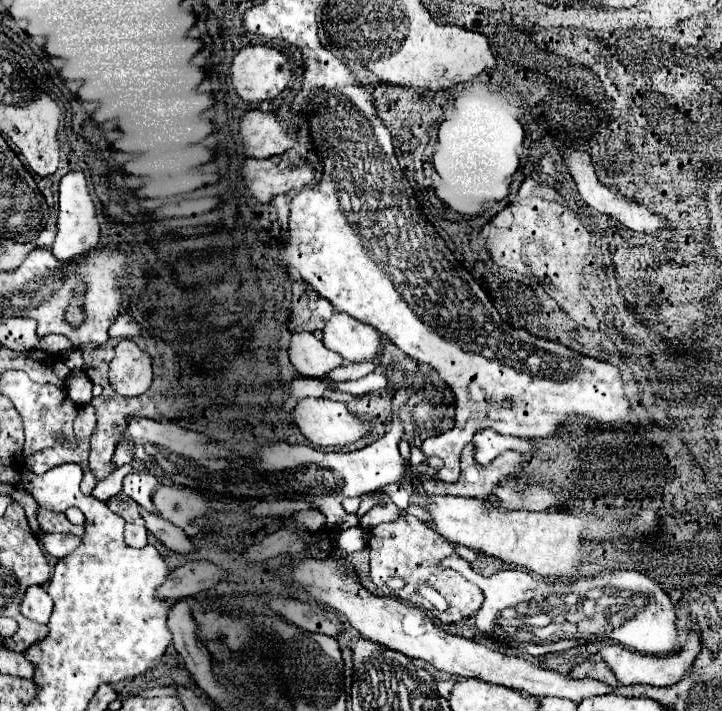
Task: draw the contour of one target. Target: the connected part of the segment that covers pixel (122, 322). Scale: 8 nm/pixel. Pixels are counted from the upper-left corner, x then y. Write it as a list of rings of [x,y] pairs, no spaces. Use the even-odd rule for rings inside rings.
[[[121,314],[115,324],[111,326],[111,330],[115,330],[115,338],[117,336],[125,336],[125,338],[135,338],[135,336],[143,336],[143,328],[141,324],[129,316],[129,314]]]

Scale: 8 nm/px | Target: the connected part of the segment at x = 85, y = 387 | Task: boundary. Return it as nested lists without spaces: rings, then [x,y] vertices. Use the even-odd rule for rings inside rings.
[[[81,370],[69,374],[69,378],[67,378],[67,394],[75,404],[79,404],[79,406],[89,404],[93,400],[91,390],[93,390],[93,382]]]

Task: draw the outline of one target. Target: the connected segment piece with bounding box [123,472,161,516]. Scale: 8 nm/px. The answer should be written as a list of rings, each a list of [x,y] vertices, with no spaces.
[[[131,472],[123,478],[123,492],[133,498],[139,506],[143,506],[145,510],[149,510],[151,514],[159,514],[159,510],[153,506],[151,502],[151,494],[157,490],[159,480],[155,476],[149,474],[141,474],[141,472]]]

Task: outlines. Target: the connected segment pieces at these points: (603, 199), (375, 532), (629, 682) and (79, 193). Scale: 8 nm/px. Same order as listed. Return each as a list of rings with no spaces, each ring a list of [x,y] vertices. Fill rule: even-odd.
[[[561,146],[561,152],[563,152],[563,156],[565,156],[567,168],[569,168],[569,172],[571,172],[573,180],[575,180],[575,184],[577,184],[577,190],[579,190],[581,198],[583,198],[583,200],[585,200],[591,208],[595,208],[597,212],[607,214],[607,216],[611,216],[611,218],[619,220],[621,224],[625,224],[625,226],[627,226],[627,228],[631,228],[631,230],[637,230],[637,232],[661,232],[661,236],[671,238],[671,234],[665,230],[665,222],[663,222],[659,216],[655,216],[653,212],[649,212],[649,210],[645,210],[645,208],[637,206],[637,204],[633,204],[633,202],[629,202],[625,196],[621,196],[621,194],[613,192],[611,188],[603,186],[603,184],[597,180],[595,168],[593,168],[591,158],[589,158],[589,154],[587,154],[587,152],[581,152],[581,150],[571,150],[571,148],[563,148],[563,146]]]
[[[405,512],[405,516],[401,514],[395,522],[385,522],[385,524],[371,528],[367,546],[371,552],[371,580],[375,582],[379,590],[383,590],[385,596],[395,596],[395,598],[409,600],[409,602],[415,602],[417,606],[427,608],[429,602],[423,600],[415,592],[417,584],[427,584],[435,588],[449,602],[447,612],[443,612],[443,618],[439,618],[443,624],[453,624],[463,618],[469,618],[473,612],[481,608],[483,604],[481,588],[477,584],[471,584],[467,578],[463,578],[453,568],[441,568],[441,560],[455,554],[455,546],[447,544],[445,540],[439,540],[435,532],[427,532],[427,528],[423,528],[423,524],[419,524],[415,516]],[[393,576],[399,576],[405,580],[405,586],[401,590],[391,590],[387,586],[387,580]]]
[[[695,632],[689,634],[687,638],[687,644],[677,652],[677,654],[671,654],[671,656],[649,656],[649,654],[639,654],[639,652],[631,652],[619,644],[611,644],[611,646],[605,646],[601,652],[599,652],[599,658],[613,670],[617,682],[621,686],[633,686],[633,684],[647,684],[647,686],[673,686],[675,682],[679,682],[685,674],[689,674],[691,670],[691,664],[695,660],[695,656],[699,654],[701,650],[701,642],[699,642],[699,636]]]
[[[69,172],[61,178],[61,184],[59,184],[59,224],[57,226],[59,226],[57,238],[51,246],[51,250],[53,250],[55,258],[59,258],[59,260],[71,260],[83,252],[89,252],[99,242],[101,226],[99,226],[97,210],[95,210],[91,196],[89,196],[87,178],[83,172]]]

